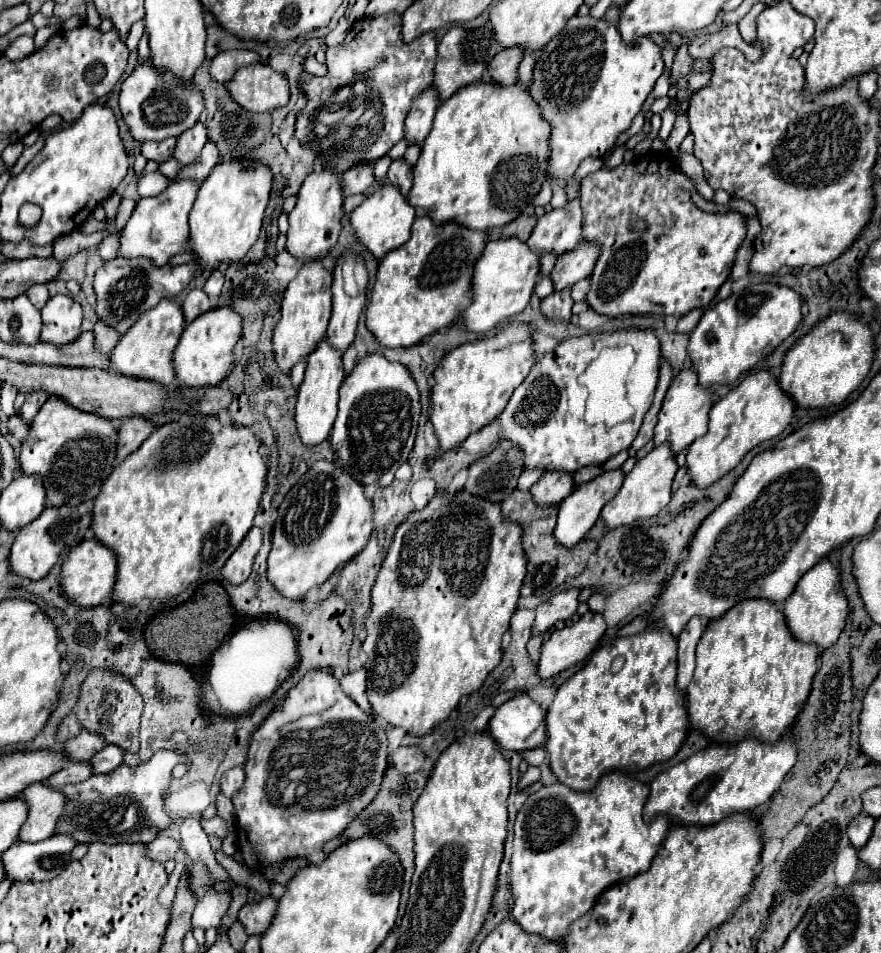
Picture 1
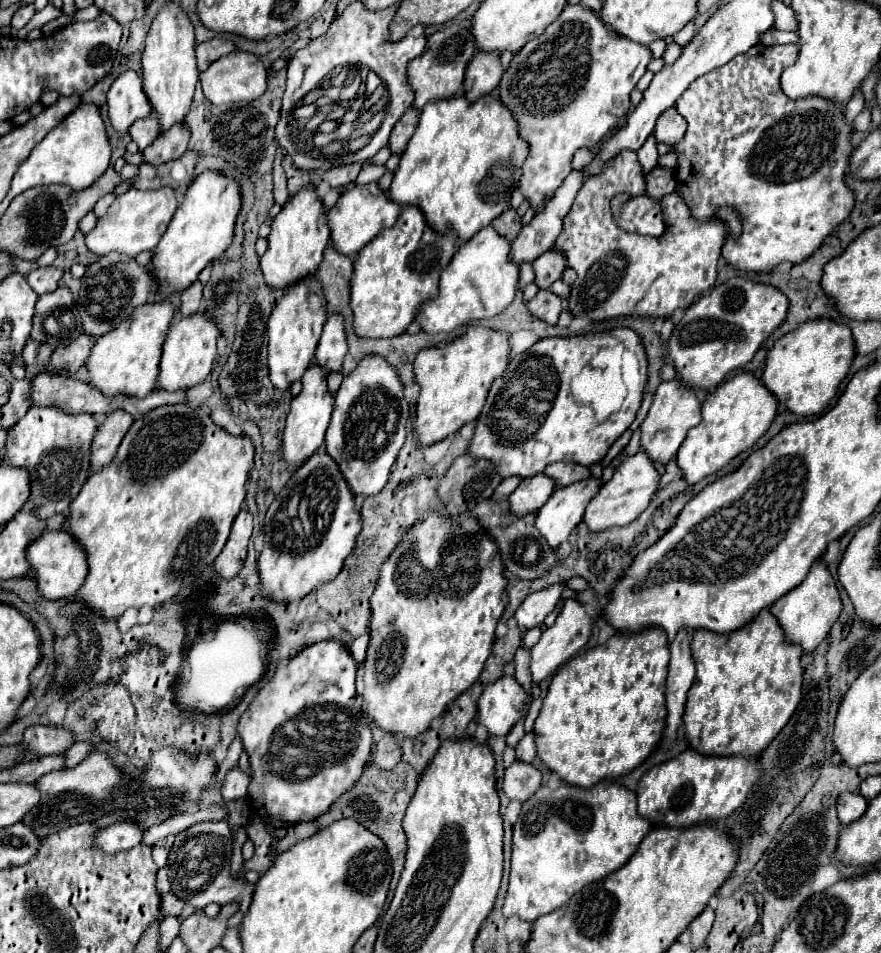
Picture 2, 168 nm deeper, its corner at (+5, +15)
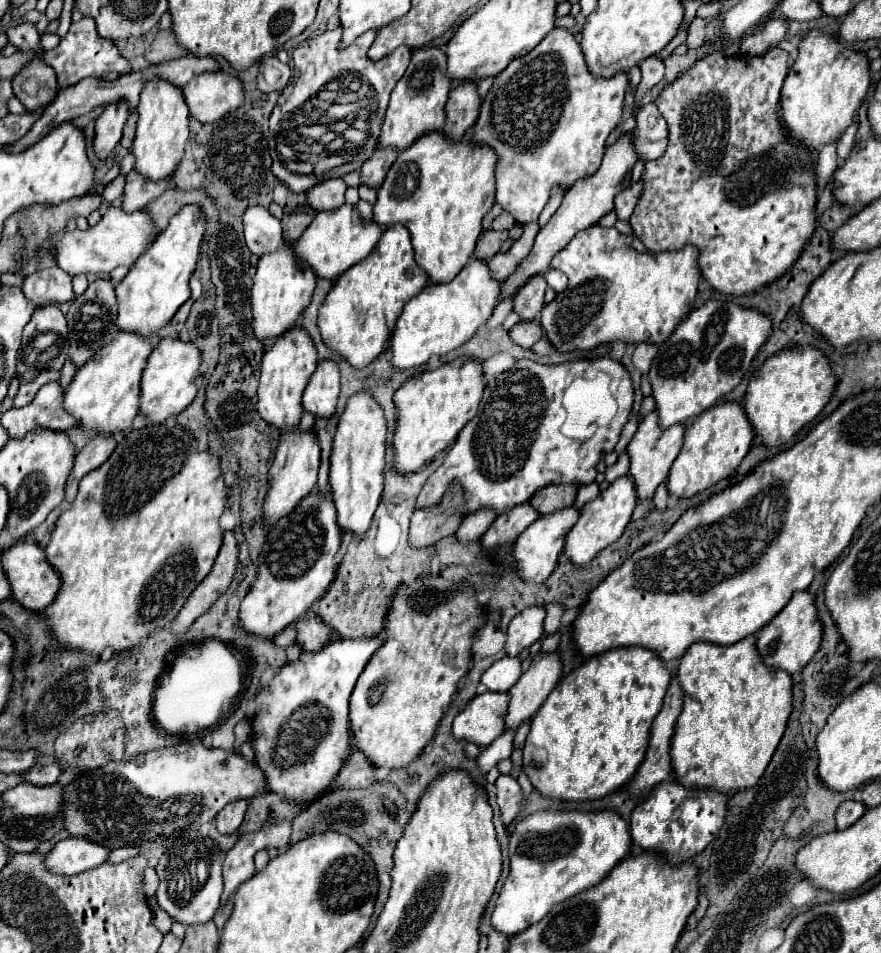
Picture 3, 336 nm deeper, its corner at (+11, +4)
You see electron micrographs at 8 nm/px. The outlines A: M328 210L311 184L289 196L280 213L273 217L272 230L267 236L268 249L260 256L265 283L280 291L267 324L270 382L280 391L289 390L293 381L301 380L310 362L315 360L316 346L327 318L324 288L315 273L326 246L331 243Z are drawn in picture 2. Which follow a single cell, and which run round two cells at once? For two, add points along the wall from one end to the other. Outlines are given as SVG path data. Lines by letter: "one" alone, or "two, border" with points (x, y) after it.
A: two, border (314, 274), (306, 275), (278, 289)

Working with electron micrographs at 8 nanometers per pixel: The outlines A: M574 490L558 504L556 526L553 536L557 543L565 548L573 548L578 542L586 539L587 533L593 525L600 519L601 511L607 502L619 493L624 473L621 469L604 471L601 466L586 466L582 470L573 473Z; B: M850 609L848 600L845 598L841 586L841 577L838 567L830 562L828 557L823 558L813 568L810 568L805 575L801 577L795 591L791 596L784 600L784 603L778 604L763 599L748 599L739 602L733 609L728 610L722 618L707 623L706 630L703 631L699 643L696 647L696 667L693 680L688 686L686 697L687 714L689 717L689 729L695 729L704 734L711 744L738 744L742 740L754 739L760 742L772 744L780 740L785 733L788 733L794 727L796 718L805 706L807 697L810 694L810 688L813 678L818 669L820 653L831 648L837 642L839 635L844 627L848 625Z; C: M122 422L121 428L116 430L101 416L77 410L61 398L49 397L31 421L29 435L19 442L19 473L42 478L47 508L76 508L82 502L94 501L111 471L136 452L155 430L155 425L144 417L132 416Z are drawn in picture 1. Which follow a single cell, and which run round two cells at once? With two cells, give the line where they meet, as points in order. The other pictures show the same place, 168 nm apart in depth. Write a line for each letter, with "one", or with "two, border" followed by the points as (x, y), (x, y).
A: two, border (604, 473), (600, 473), (585, 483), (574, 487)
B: two, border (781, 604), (780, 608), (790, 633), (800, 641), (811, 642), (820, 652)
C: two, border (117, 430), (115, 458), (118, 462)

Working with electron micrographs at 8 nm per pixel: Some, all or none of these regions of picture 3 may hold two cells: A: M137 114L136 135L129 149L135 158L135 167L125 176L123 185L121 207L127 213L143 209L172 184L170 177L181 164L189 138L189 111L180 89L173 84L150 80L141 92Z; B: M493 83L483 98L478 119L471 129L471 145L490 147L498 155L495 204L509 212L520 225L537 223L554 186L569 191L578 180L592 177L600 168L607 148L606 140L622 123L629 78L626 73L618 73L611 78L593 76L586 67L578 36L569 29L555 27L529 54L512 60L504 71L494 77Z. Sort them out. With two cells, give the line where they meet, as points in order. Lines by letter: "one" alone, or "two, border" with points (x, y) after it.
A: two, border (133, 170), (155, 182), (160, 179), (169, 178)
B: one

